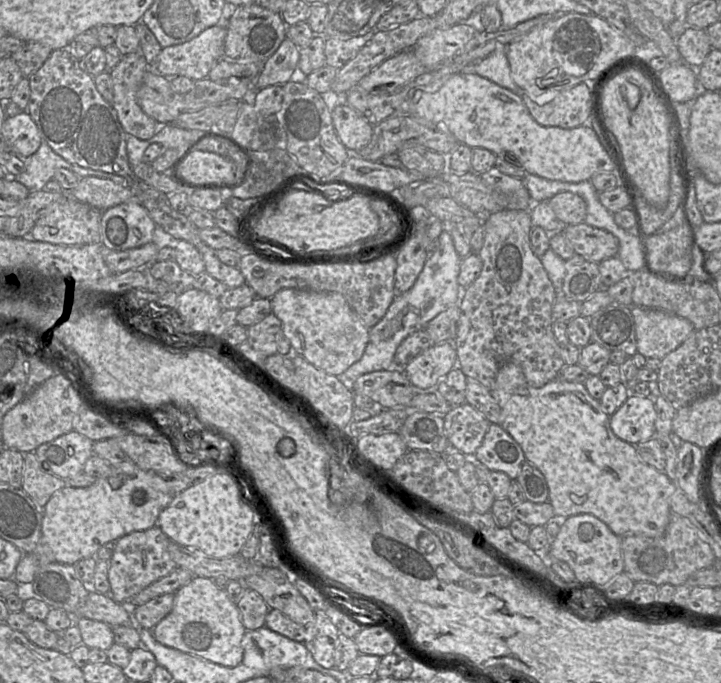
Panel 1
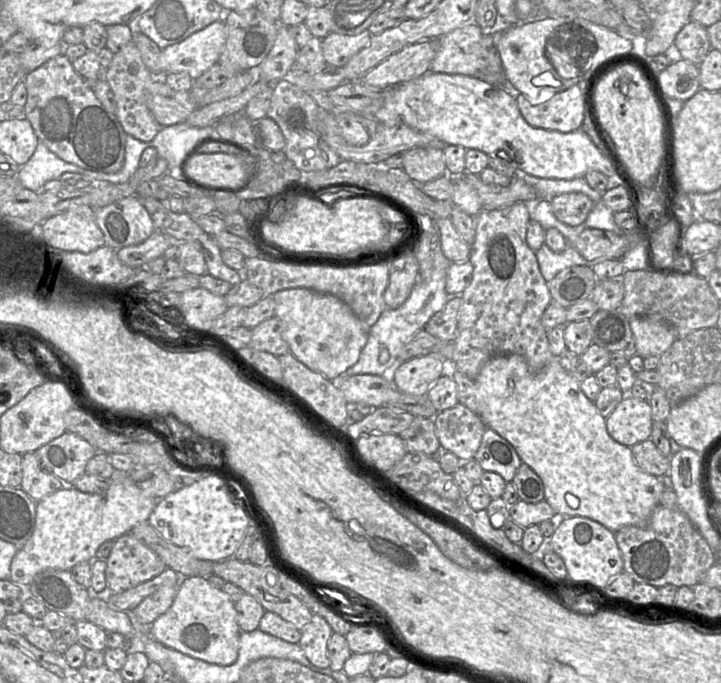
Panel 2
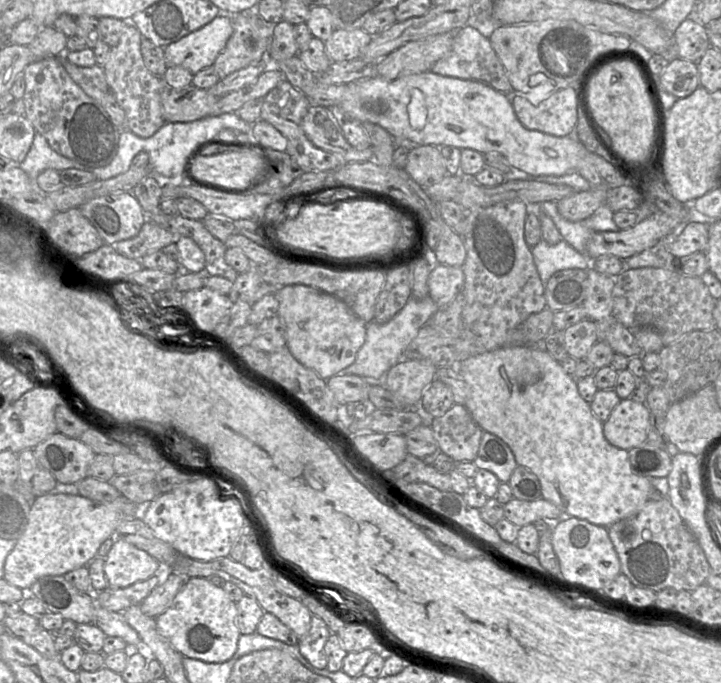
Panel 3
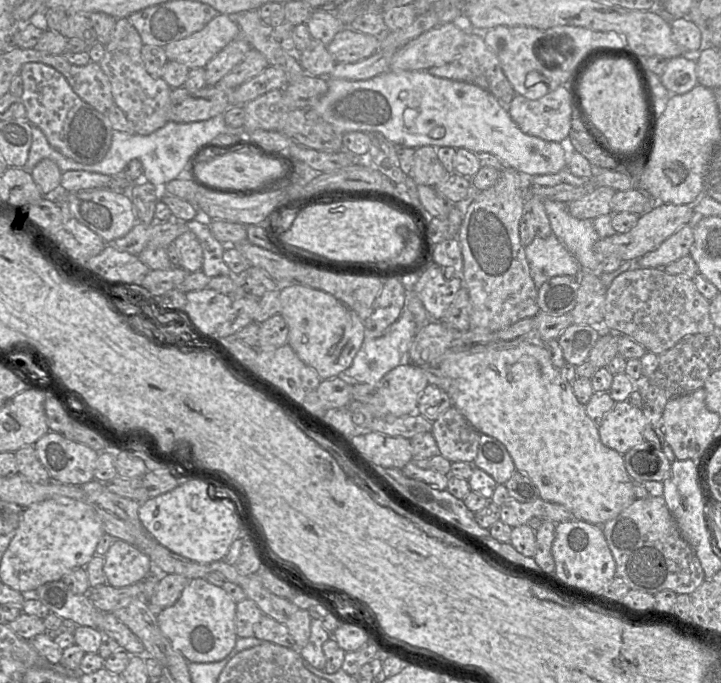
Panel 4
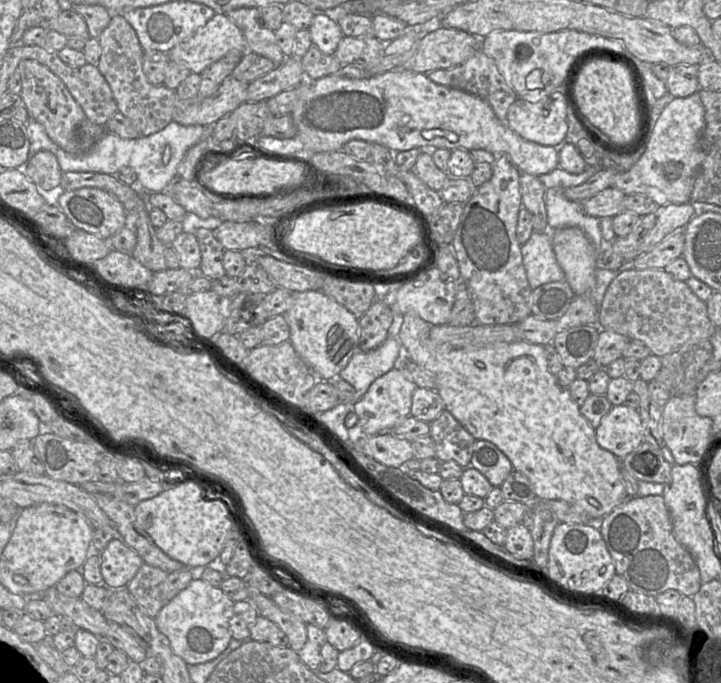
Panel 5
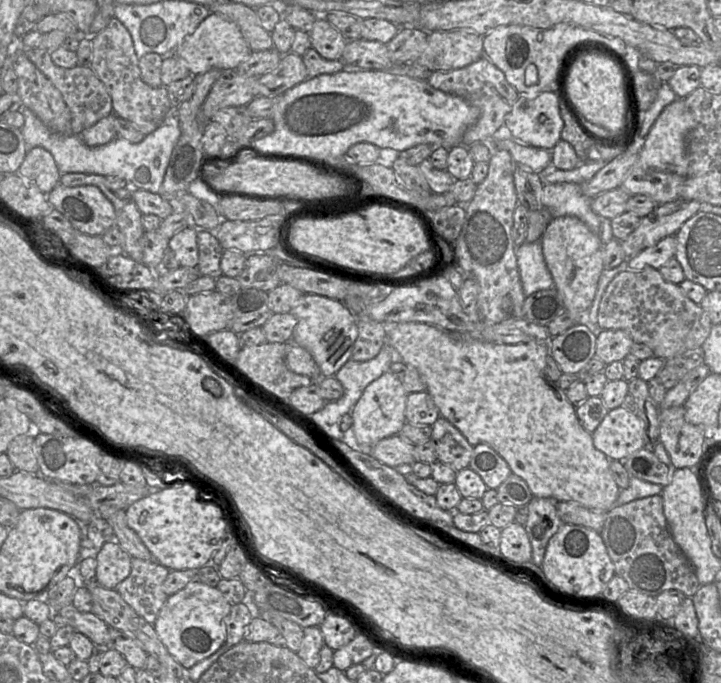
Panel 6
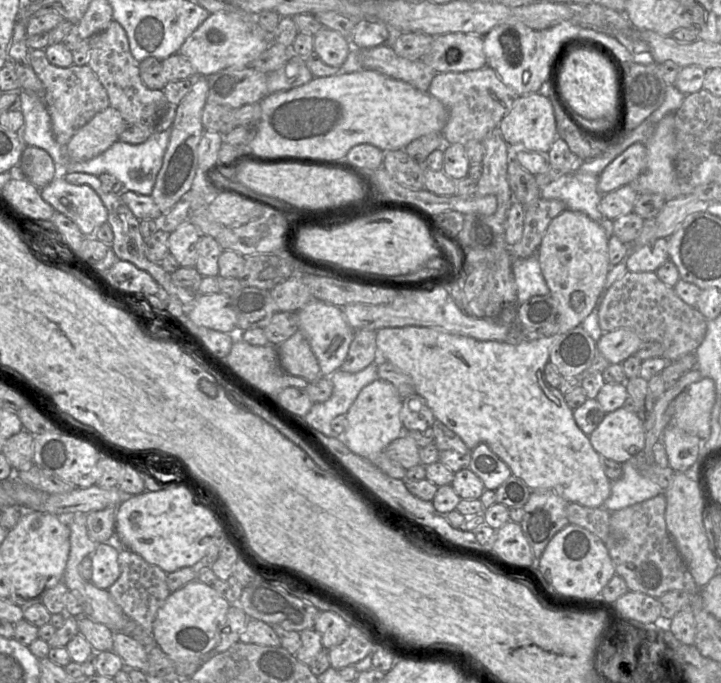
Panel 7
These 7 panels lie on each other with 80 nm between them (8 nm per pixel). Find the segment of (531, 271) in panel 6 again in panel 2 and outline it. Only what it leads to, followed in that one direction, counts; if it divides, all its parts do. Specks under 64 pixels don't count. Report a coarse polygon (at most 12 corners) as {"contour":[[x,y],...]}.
{"contour":[[545,243],[535,251],[551,281],[560,271],[589,262],[567,243],[562,252]]}

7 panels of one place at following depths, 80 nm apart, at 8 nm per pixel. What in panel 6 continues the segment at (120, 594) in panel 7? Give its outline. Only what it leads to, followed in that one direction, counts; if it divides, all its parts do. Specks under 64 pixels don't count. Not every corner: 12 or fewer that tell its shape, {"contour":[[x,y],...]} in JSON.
{"contour":[[132,558],[130,574],[114,589],[153,625],[168,598],[169,571]]}

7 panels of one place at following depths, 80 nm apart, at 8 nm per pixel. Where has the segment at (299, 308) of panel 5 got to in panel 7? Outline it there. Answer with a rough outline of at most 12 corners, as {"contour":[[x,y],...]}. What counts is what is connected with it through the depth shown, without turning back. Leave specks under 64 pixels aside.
{"contour":[[312,298],[299,311],[321,375],[345,360],[354,337],[341,307]]}

